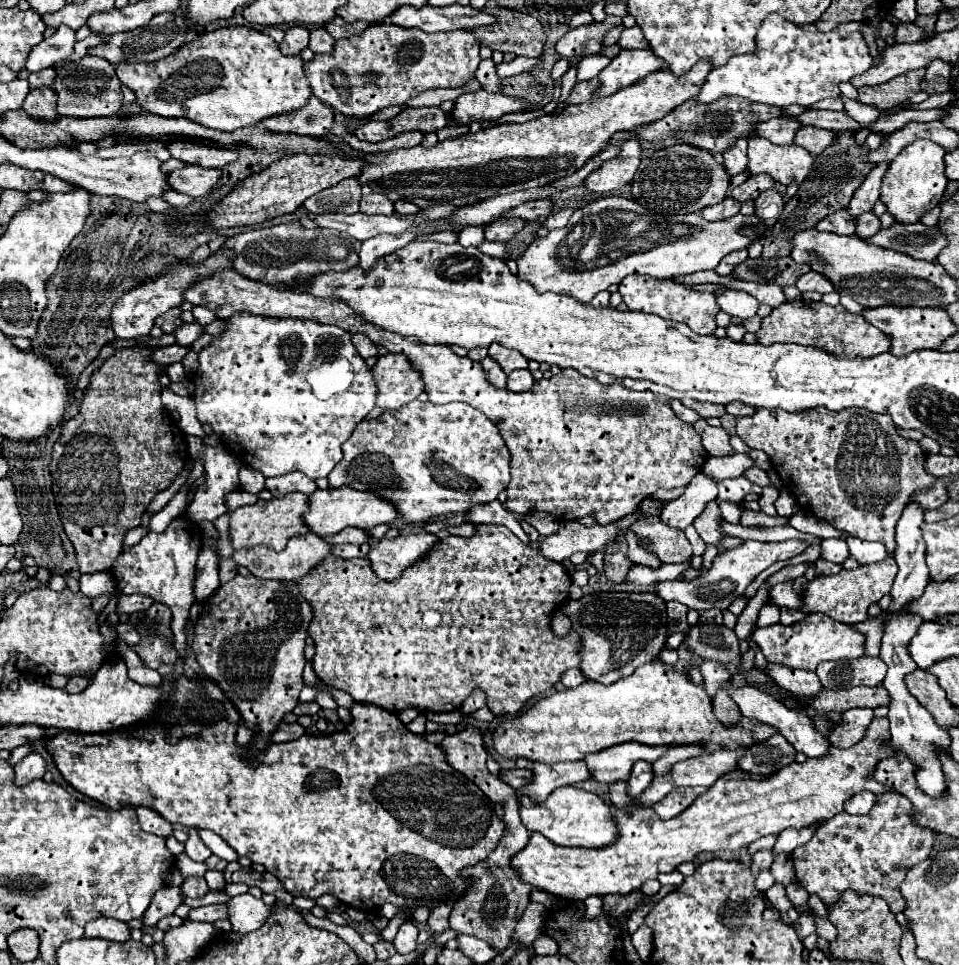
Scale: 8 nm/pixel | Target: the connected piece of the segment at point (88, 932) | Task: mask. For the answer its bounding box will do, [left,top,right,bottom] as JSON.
[85,919,129,941]

